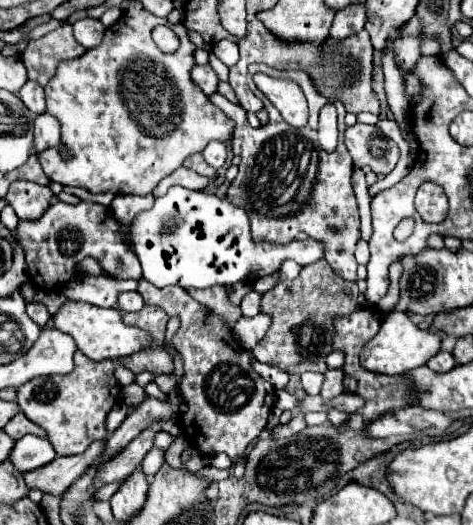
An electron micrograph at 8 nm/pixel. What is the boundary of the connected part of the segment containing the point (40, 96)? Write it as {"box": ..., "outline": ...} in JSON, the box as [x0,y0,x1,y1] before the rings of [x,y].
{"box":[18,81,46,115],"outline":[[[26,81],[24,87],[18,91],[18,97],[24,101],[24,105],[26,105],[32,113],[40,115],[40,113],[46,111],[44,89],[42,89],[38,83],[34,83],[34,81]]]}

